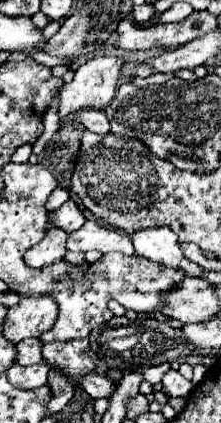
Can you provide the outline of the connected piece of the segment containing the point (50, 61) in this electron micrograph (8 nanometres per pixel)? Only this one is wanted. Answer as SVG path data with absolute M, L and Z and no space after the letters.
M35 52L35 54L31 54L31 57L36 61L39 62L39 64L43 64L43 66L47 67L54 67L57 65L64 65L64 66L69 66L70 61L69 60L63 60L58 57L53 57L50 56L49 54L46 54L44 52Z

